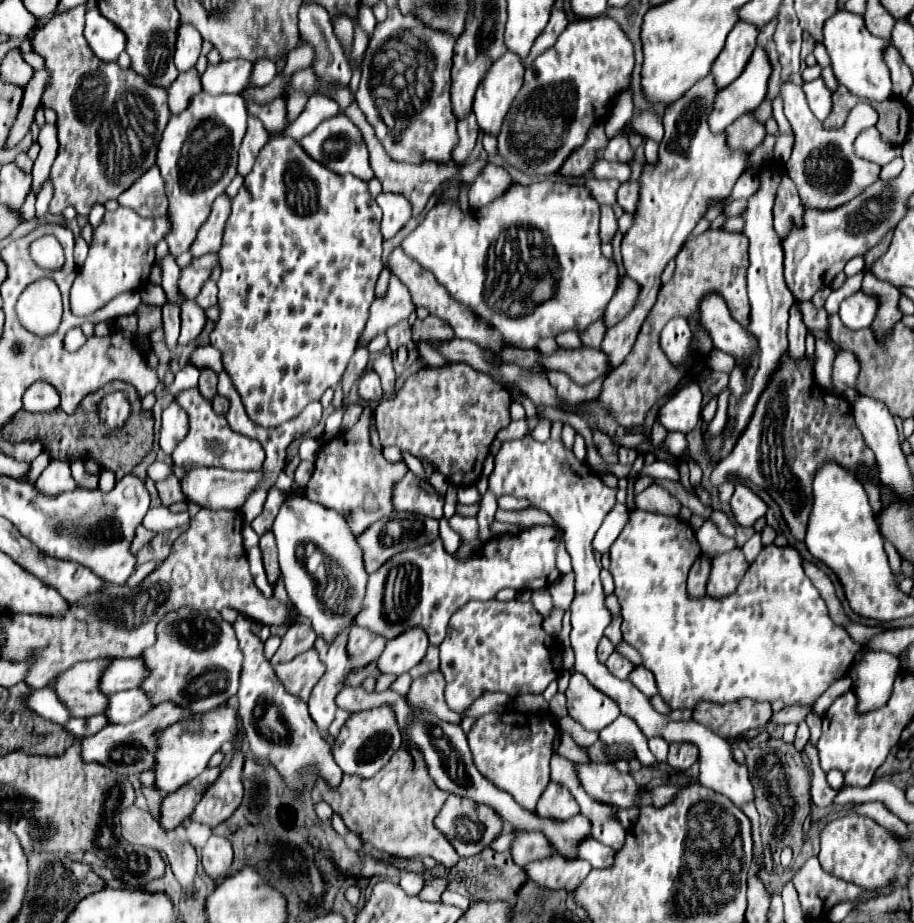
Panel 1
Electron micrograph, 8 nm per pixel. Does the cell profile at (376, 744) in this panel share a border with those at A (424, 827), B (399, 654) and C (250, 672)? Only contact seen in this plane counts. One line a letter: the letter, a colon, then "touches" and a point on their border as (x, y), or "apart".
A: touches (381, 767)
B: apart
C: touches (335, 761)

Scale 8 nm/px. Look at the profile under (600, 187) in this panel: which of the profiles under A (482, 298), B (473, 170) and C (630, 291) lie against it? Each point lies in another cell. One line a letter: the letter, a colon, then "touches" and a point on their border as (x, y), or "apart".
A: touches (592, 194)
B: apart
C: apart

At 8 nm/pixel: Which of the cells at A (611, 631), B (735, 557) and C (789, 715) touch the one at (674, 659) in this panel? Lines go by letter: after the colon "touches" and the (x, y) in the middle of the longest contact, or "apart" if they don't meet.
A: touches (620, 626)
B: touches (735, 589)
C: touches (800, 703)

